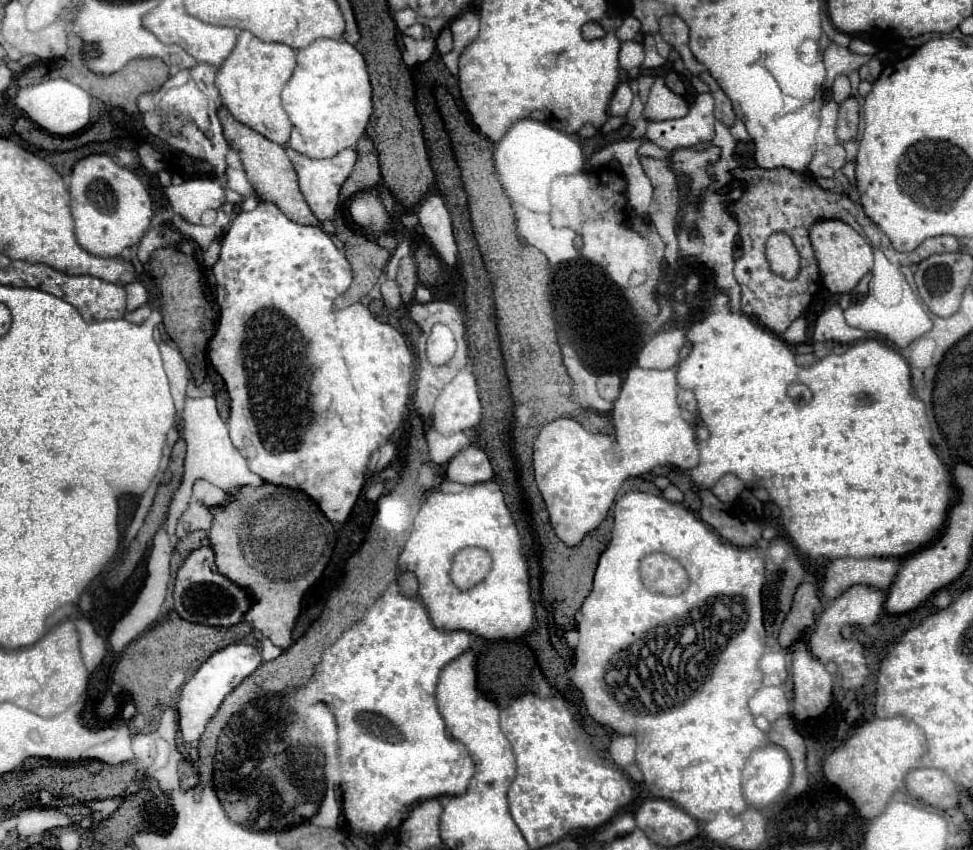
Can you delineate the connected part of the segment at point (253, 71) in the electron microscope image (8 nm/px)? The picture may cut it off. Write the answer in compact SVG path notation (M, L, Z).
M242 30L238 34L238 44L216 74L216 88L220 92L222 104L238 122L284 146L290 138L290 122L280 104L280 90L290 80L294 66L296 52L290 46L266 44L258 40L252 32Z

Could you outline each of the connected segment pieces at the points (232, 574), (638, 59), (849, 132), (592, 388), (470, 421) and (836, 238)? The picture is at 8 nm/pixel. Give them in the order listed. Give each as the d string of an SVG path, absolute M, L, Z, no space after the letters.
M262 484L260 488L240 488L236 498L220 512L214 512L214 522L210 528L210 542L216 554L218 570L232 582L240 584L254 596L254 606L244 616L254 628L258 628L266 638L272 640L280 650L292 646L292 628L300 614L302 596L324 572L336 542L336 532L332 522L324 518L320 508L302 492L288 490L284 486Z
M622 42L620 66L628 72L630 80L638 78L642 62L644 62L644 46L638 42Z
M850 96L840 104L836 136L838 136L838 140L848 142L856 136L856 132L858 132L858 100L854 96Z
M578 368L576 372L572 372L572 378L574 378L574 392L576 392L576 398L590 410L596 410L596 412L610 412L612 410L612 402L604 400L598 396L598 390L596 390L596 374L584 370L584 368Z
M464 368L436 398L430 424L440 434L456 434L466 428L474 428L480 422L480 412L482 408L474 374Z
M822 220L814 224L810 230L810 240L816 252L822 282L832 294L844 294L854 290L858 282L872 270L872 264L874 264L872 246L852 226L840 220Z

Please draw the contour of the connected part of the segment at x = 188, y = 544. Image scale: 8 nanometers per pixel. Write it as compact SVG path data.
M196 530L196 532L190 532L184 538L180 538L176 544L176 550L178 550L178 554L188 556L192 550L206 546L206 544L208 544L208 534L204 530Z

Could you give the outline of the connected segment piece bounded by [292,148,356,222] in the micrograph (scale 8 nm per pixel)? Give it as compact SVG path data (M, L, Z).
M350 148L336 154L336 156L332 156L332 158L326 158L326 160L312 160L312 158L302 156L302 154L292 154L292 164L294 164L294 170L298 172L298 178L300 178L300 190L306 198L308 206L312 208L312 214L320 222L334 218L340 188L346 182L346 178L350 176L350 172L354 168L354 162L356 162L356 152L350 150Z

